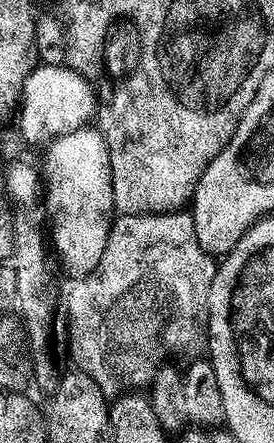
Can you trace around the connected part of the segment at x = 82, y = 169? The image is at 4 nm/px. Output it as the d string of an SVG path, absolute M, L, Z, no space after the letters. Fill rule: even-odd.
M88 125L79 131L70 131L53 138L48 145L48 152L44 155L44 177L42 173L42 207L46 212L50 247L56 250L61 265L72 277L88 275L98 265L98 261L102 261L102 253L112 234L114 222L108 146L99 130Z

